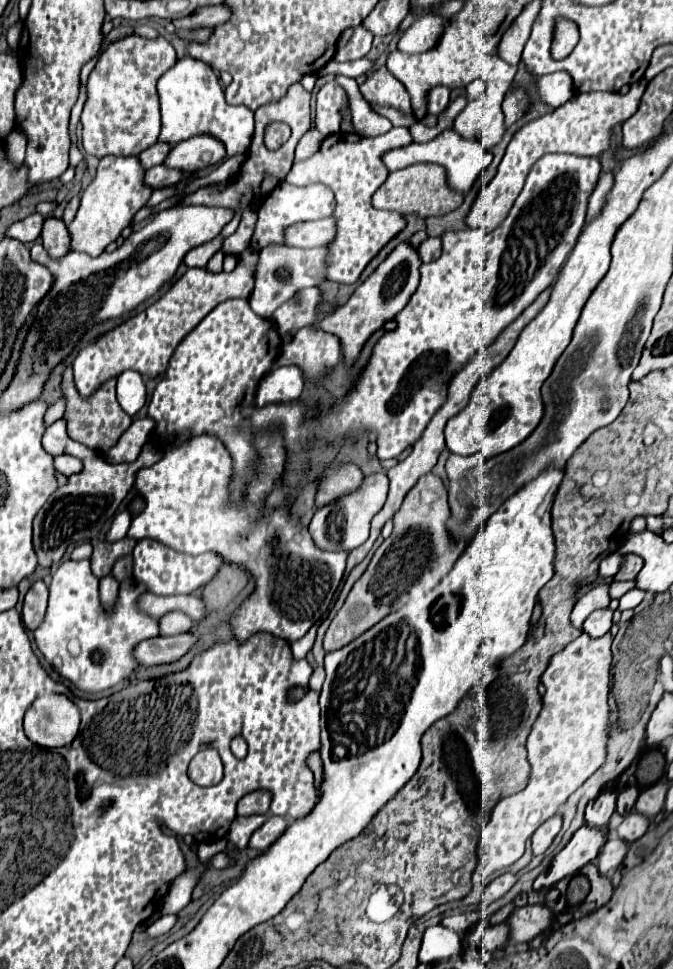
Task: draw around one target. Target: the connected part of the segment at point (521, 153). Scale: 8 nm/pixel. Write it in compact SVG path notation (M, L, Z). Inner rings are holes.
M640 79L638 83L630 85L630 91L626 95L622 93L602 93L602 91L590 91L590 93L576 93L570 101L554 109L552 113L534 119L526 123L522 129L514 133L514 139L510 141L500 165L496 177L482 189L480 197L472 205L470 215L466 217L466 223L476 229L492 231L496 225L504 221L508 211L512 209L516 197L520 195L526 175L530 167L546 153L574 153L574 155L600 155L604 149L608 149L610 129L626 121L634 115L638 109L640 97L646 89L646 81Z

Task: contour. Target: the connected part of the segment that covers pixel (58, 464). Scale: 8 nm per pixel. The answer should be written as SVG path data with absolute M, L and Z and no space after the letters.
M60 455L60 457L54 457L54 467L58 473L64 473L66 477L70 477L72 473L78 473L78 469L82 467L82 461L70 455Z

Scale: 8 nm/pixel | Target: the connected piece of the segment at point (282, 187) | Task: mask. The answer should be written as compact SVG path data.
M280 183L272 193L270 199L266 199L266 203L260 205L258 209L258 223L256 223L256 231L252 237L252 249L262 249L268 243L282 243L282 235L284 229L292 223L298 221L312 221L312 219L324 219L330 217L334 213L334 193L326 187L326 185L308 185L308 187L296 187L290 183Z

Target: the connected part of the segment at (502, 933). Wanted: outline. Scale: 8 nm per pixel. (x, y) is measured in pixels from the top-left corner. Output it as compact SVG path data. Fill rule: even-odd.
M506 923L488 925L488 927L484 929L484 937L482 937L480 947L482 947L482 951L490 953L490 951L502 947L502 945L506 943L506 939L508 939L508 925L506 925Z

